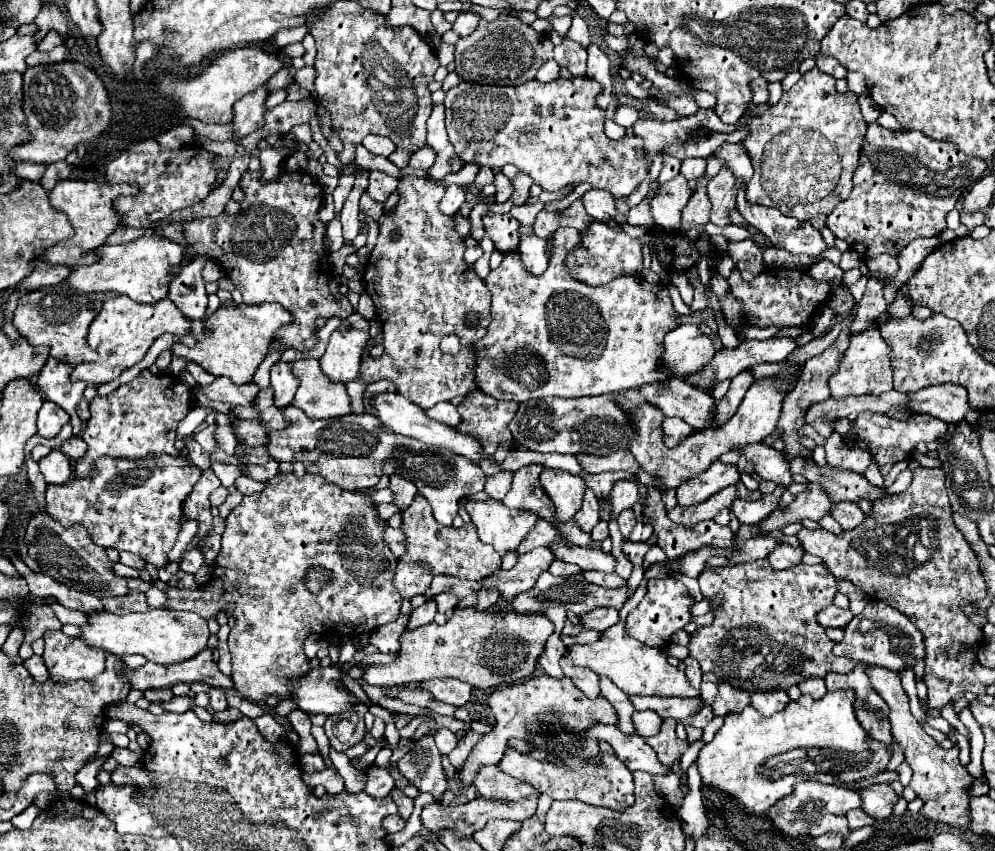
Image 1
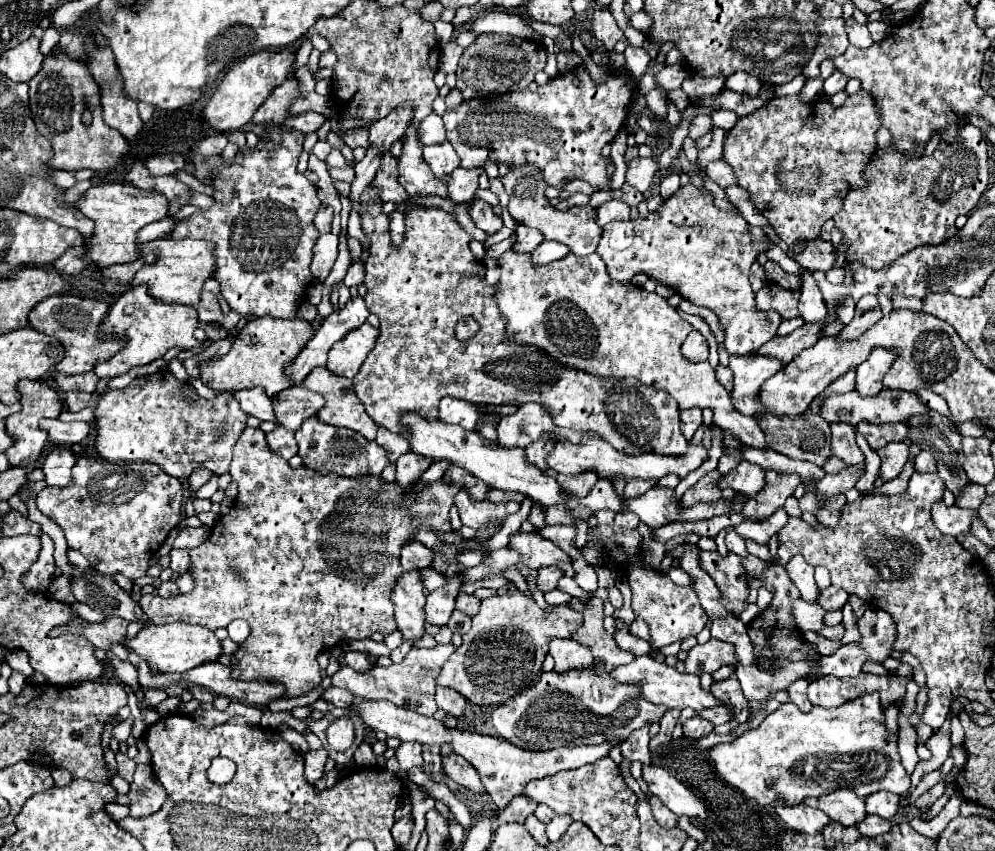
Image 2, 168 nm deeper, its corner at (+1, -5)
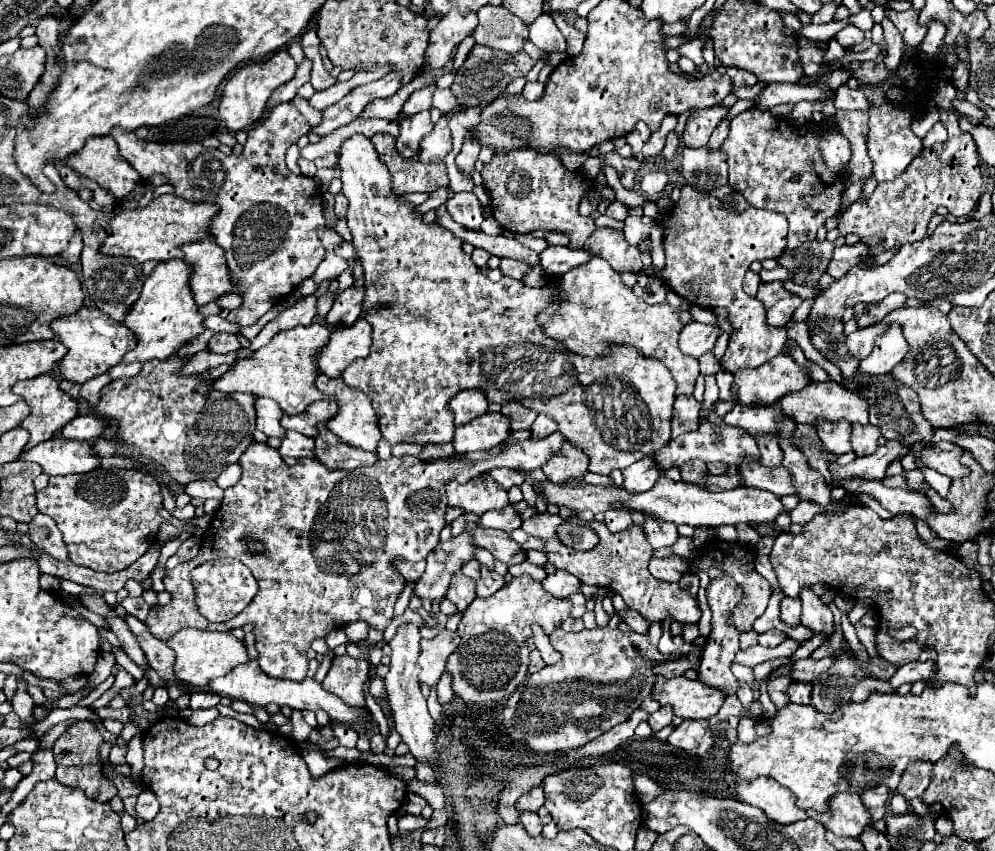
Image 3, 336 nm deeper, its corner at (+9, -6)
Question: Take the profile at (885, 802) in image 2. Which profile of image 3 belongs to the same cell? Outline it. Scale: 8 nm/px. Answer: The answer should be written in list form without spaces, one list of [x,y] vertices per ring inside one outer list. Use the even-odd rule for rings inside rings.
[[[876,786],[872,790],[866,790],[862,792],[862,800],[864,804],[868,806],[870,814],[874,820],[880,820],[886,816],[886,806],[888,806],[888,800],[890,800],[890,792],[886,786]]]

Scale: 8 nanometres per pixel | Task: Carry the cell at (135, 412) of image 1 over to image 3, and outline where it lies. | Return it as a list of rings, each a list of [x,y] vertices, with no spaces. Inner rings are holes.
[[[172,354],[168,360],[146,362],[140,374],[132,378],[114,380],[104,388],[102,400],[94,406],[96,416],[118,420],[118,436],[126,446],[136,448],[142,456],[158,462],[172,480],[180,484],[190,484],[192,480],[214,480],[226,466],[240,460],[248,444],[254,440],[256,430],[256,410],[254,402],[258,396],[248,394],[226,394],[212,388],[214,380],[200,380],[198,374],[182,376],[178,374],[184,366],[184,358]]]

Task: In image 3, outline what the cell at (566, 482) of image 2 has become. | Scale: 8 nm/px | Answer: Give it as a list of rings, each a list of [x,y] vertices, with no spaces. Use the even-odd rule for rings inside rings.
[[[564,440],[562,452],[552,456],[552,460],[548,460],[548,464],[544,464],[542,470],[546,478],[554,484],[560,484],[568,478],[582,478],[588,472],[588,456],[572,442]]]

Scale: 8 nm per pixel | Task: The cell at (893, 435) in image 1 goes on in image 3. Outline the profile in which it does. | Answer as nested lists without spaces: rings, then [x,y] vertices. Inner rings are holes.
[[[852,424],[852,450],[856,456],[870,456],[878,448],[878,438],[880,430],[872,424]]]

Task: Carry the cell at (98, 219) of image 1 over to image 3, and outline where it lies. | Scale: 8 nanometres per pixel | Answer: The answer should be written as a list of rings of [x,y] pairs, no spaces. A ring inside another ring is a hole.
[[[164,194],[154,198],[142,210],[122,210],[110,222],[102,222],[108,230],[108,238],[102,246],[104,254],[110,256],[126,256],[134,258],[140,264],[154,260],[154,262],[168,262],[180,260],[184,252],[180,250],[182,244],[200,242],[210,236],[210,222],[218,214],[216,204],[208,202],[188,202],[174,194]]]

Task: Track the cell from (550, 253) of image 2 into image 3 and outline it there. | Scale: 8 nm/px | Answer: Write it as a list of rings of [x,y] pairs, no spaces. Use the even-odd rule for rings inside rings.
[[[548,246],[540,254],[540,268],[550,276],[564,276],[564,272],[586,264],[592,258],[592,252],[584,248],[568,248],[568,246]]]

